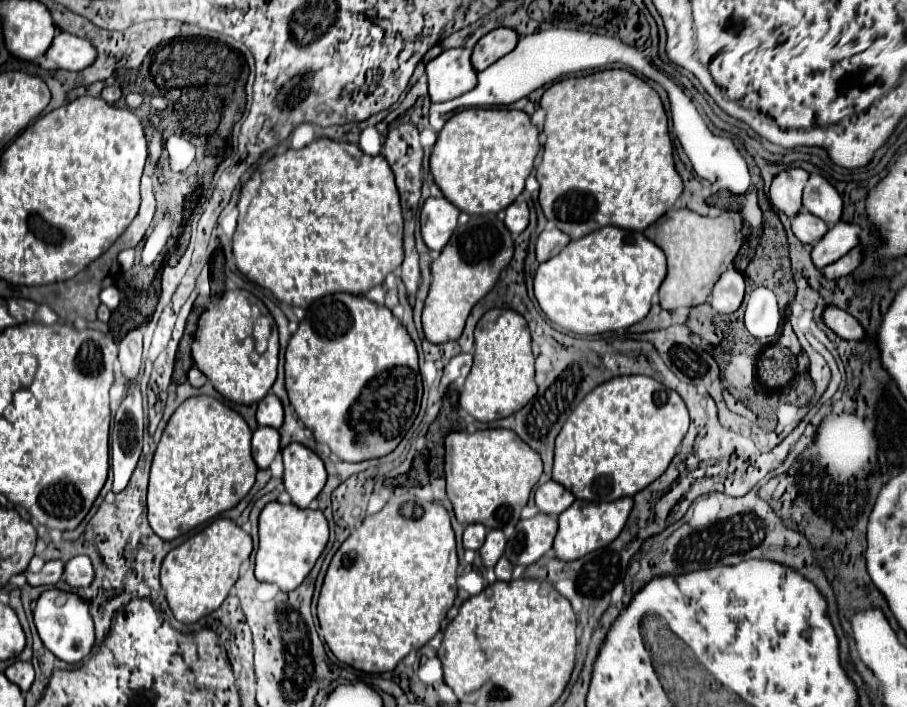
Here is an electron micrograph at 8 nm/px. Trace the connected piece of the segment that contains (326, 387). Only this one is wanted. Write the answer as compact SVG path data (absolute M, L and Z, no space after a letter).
M333 293L333 295L325 295L325 297L311 303L311 307L307 309L307 317L299 323L299 329L291 335L289 345L287 345L285 389L289 393L291 405L295 407L295 413L305 423L305 427L313 433L315 441L327 445L331 449L331 453L335 453L343 461L365 461L365 459L377 459L377 457L391 453L399 445L403 435L409 431L409 427L413 425L413 421L419 413L419 403L421 403L421 393L423 393L419 365L417 365L417 349L415 349L415 343L409 337L407 329L401 325L401 321L385 305L377 305L363 295L351 295L351 293Z

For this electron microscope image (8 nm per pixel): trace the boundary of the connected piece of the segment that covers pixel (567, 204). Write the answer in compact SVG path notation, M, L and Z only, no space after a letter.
M609 69L609 71L599 71L599 73L591 73L587 77L569 77L563 81L553 83L541 97L539 105L545 109L547 117L545 117L545 125L543 125L543 133L545 133L545 145L543 145L543 159L537 167L537 181L541 185L539 189L539 205L547 217L547 221L551 221L557 229L561 229L563 233L567 233L571 239L581 239L583 235L597 231L605 225L615 225L621 229L631 229L631 231L643 231L645 227L649 227L651 223L655 223L681 195L683 191L683 183L681 177L675 171L673 165L673 145L669 139L669 131L667 131L667 115L665 109L661 105L659 95L637 75L623 71L623 69Z

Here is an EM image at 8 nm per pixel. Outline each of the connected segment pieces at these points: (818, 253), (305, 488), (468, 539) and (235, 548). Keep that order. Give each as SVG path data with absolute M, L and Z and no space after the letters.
M837 223L831 227L811 249L811 261L815 267L825 267L851 251L859 241L859 229L851 223Z
M289 443L281 455L285 463L285 491L291 495L291 501L297 507L305 509L319 495L327 481L325 465L311 449L301 443Z
M467 525L463 533L463 547L477 551L483 545L485 535L487 535L487 529L483 525Z
M215 519L185 543L169 551L161 567L161 587L175 619L181 623L195 623L215 611L239 579L239 569L243 561L249 559L251 551L253 543L249 533L231 519Z

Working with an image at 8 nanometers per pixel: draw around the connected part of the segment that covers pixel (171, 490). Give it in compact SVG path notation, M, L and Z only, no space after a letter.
M189 397L171 415L151 463L147 491L151 529L167 541L189 533L211 517L233 509L253 487L255 473L251 429L243 417L215 397Z

